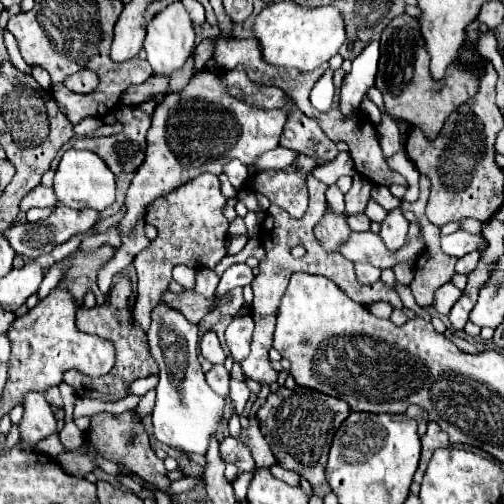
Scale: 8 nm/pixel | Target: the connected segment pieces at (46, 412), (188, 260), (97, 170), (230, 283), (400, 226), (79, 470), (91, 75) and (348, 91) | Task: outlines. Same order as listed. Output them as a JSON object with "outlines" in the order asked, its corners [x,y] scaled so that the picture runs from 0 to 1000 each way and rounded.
{"outlines":[[[[58,778],[46,798],[50,821],[38,837],[42,873],[50,889],[69,889],[69,881],[101,861],[113,861],[113,833],[101,817],[101,806],[85,790],[85,782]]],[[[399,345],[379,361],[355,369],[351,377],[335,381],[331,389],[308,397],[292,413],[292,444],[312,452],[312,472],[296,484],[292,496],[276,500],[264,516],[276,552],[276,583],[264,607],[264,635],[268,647],[292,651],[300,647],[300,615],[308,599],[319,595],[323,579],[335,571],[339,536],[351,524],[367,524],[379,532],[423,532],[446,508],[446,476],[454,440],[442,429],[450,393],[438,381],[435,353],[427,345]]],[[[137,294],[117,321],[105,377],[117,389],[117,401],[137,413],[204,417],[228,397],[228,345],[212,333],[212,325],[204,325],[204,317],[192,306],[181,306],[177,298]]],[[[462,524],[438,548],[438,560],[435,560],[427,587],[442,587],[442,579],[454,579],[466,567],[490,567],[490,563],[498,563],[498,556],[502,556],[502,540],[490,524]]],[[[792,413],[776,417],[764,437],[756,440],[756,472],[764,480],[764,488],[772,496],[788,496],[804,484],[804,468],[808,468],[808,452],[812,452],[812,440],[808,433],[796,425]]],[[[125,897],[113,905],[117,925],[153,948],[165,948],[173,937],[188,933],[188,917],[181,917],[165,897]]],[[[165,135],[161,143],[137,151],[129,163],[125,163],[137,179],[149,179],[153,187],[173,187],[173,183],[185,183],[196,167],[196,151],[188,143],[181,143],[177,135]]],[[[736,83],[704,119],[700,139],[685,151],[677,175],[677,222],[692,226],[696,218],[712,214],[728,179],[744,167],[752,123],[752,83]]]]}

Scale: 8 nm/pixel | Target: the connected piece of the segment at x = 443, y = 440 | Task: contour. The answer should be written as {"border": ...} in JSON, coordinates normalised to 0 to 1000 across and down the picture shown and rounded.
{"border":[[[851,837],[847,841],[847,861],[835,869],[835,917],[831,917],[831,929],[823,937],[823,956],[835,960],[839,952],[839,940],[847,933],[847,921],[855,913],[855,901],[867,893],[867,889],[891,889],[895,877],[891,877],[891,865],[863,841],[863,837]]]}

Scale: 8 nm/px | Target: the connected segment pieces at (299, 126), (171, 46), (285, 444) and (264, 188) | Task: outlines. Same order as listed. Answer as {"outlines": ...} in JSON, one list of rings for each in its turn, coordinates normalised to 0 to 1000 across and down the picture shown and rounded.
{"outlines":[[[[589,214],[573,226],[573,238],[565,246],[554,286],[562,294],[577,294],[597,306],[625,310],[637,325],[645,325],[669,310],[665,286],[641,266],[633,246],[625,238],[609,234]]],[[[343,4],[335,16],[327,16],[327,24],[304,36],[304,44],[292,52],[292,75],[284,91],[292,99],[292,123],[304,135],[304,151],[339,151],[347,139],[367,131],[371,115],[383,107],[387,63],[359,4]]],[[[589,766],[581,774],[554,770],[550,778],[538,778],[526,806],[510,813],[518,857],[534,877],[550,917],[569,933],[585,933],[605,944],[621,964],[621,976],[633,984],[645,984],[657,972],[645,948],[649,901],[665,857],[692,821],[696,813],[685,794],[645,786],[629,774],[601,766]]],[[[581,333],[565,337],[546,337],[546,341],[514,341],[502,353],[502,365],[490,361],[490,377],[510,377],[526,385],[538,405],[562,413],[577,429],[593,437],[609,421],[609,369],[605,369],[605,341],[589,341]]]]}

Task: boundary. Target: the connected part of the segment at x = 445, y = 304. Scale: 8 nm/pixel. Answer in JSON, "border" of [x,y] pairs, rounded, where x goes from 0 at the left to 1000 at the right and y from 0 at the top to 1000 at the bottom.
{"border":[[[899,563],[875,567],[875,571],[867,575],[867,583],[863,583],[863,611],[867,611],[867,619],[891,623],[891,615],[895,615],[899,603],[911,595],[911,587],[915,587],[915,575],[903,571]]]}

